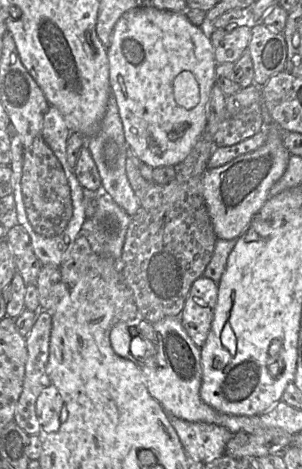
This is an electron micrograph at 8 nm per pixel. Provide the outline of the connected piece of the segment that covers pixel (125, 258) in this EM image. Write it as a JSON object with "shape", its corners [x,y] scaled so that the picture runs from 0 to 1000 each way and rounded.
{"shape":[[[679,273],[619,335],[573,354],[583,380],[543,394],[470,375],[467,343],[424,316],[417,369],[464,446],[434,463],[417,495],[397,578],[440,623],[457,674],[497,689],[599,672],[639,601],[672,586],[702,550],[719,503],[672,416],[672,373],[715,316]]]}

